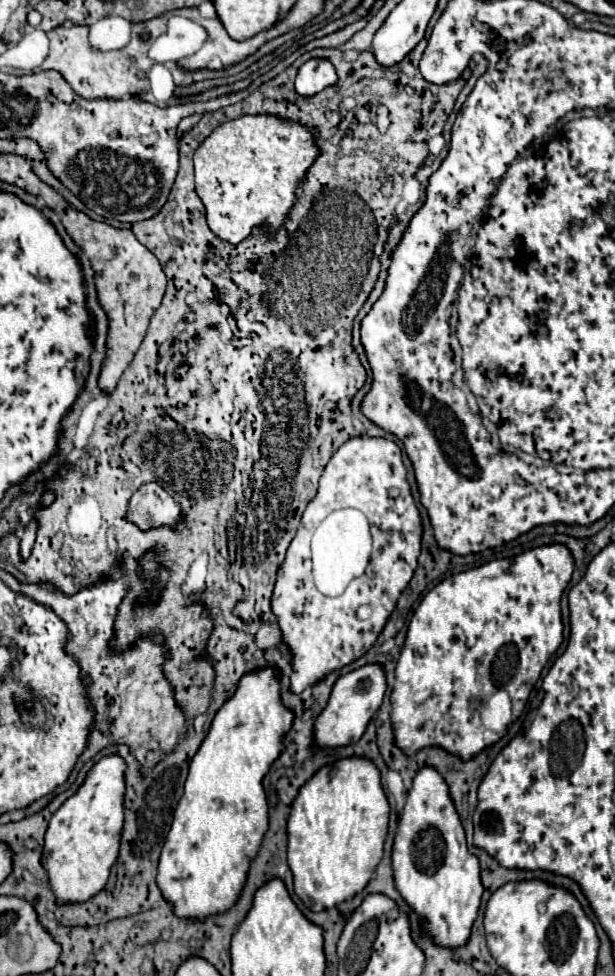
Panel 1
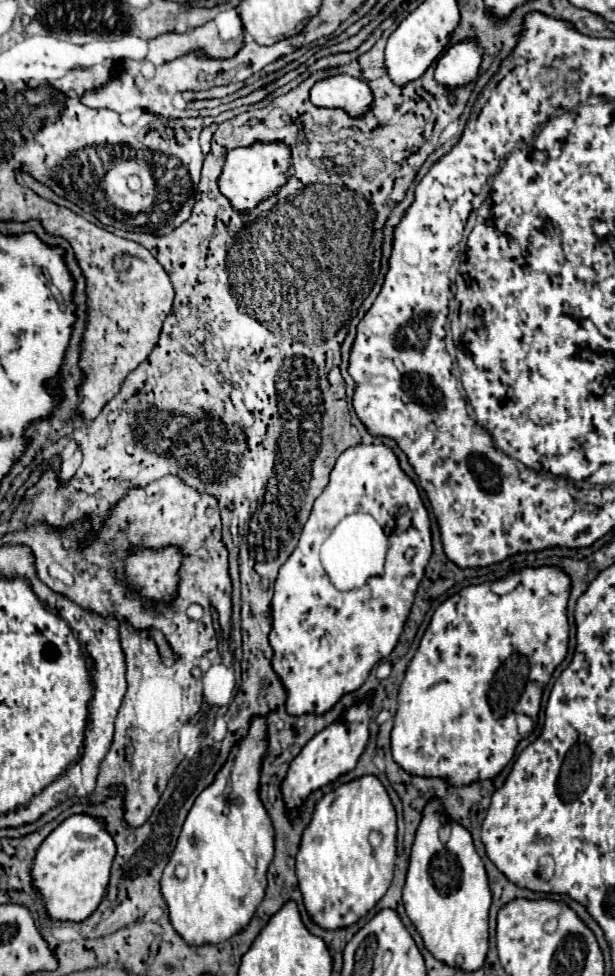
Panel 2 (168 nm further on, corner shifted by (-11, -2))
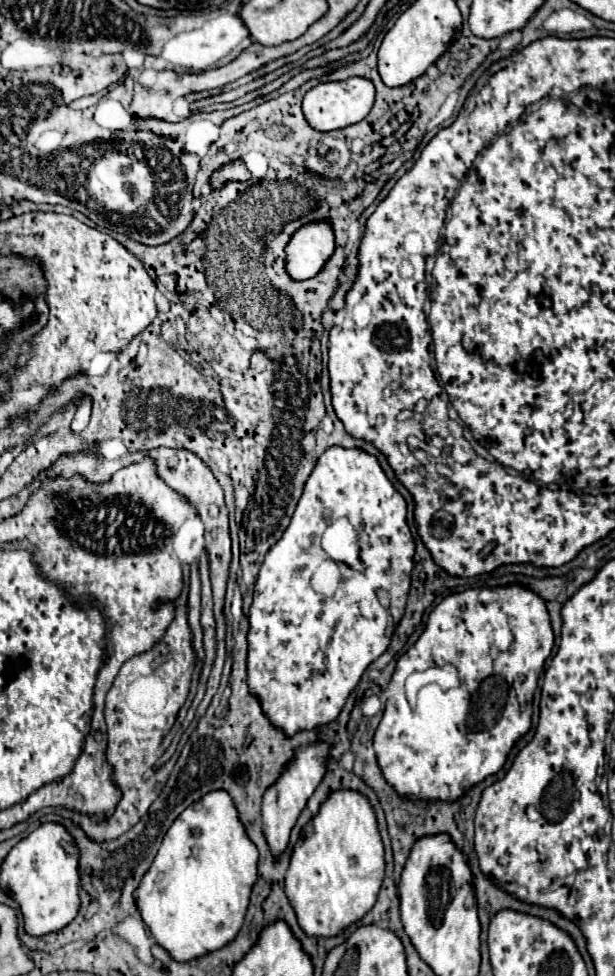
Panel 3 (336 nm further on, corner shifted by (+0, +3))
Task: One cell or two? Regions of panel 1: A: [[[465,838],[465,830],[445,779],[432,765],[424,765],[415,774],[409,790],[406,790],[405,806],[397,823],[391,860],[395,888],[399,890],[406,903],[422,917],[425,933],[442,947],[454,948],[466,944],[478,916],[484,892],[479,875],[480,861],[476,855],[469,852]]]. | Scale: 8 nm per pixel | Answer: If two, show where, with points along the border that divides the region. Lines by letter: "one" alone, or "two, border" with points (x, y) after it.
A: one

